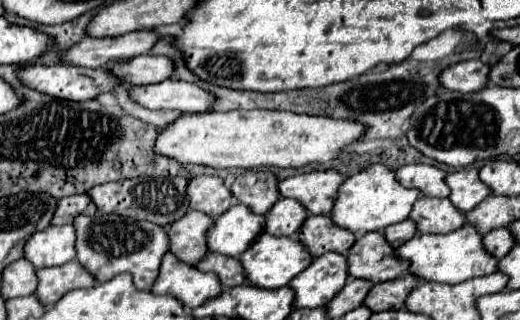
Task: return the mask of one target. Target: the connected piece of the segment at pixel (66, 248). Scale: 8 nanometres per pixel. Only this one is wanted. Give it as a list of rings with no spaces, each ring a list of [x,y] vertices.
[[[49,226],[33,234],[23,246],[23,258],[35,268],[61,266],[75,258],[75,230],[67,226]]]

